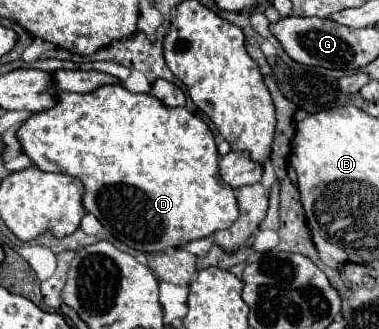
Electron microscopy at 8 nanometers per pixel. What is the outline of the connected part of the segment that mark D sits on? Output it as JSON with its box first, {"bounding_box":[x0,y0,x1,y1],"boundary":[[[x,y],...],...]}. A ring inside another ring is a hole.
{"bounding_box":[17,85,237,253],"boundary":[[[103,85],[93,93],[67,93],[61,91],[59,93],[59,103],[47,111],[35,113],[27,119],[27,123],[21,125],[21,129],[17,131],[17,137],[21,141],[23,153],[29,155],[29,159],[41,169],[41,171],[53,171],[53,173],[67,173],[71,177],[81,179],[83,187],[85,187],[85,195],[83,195],[83,205],[89,213],[93,213],[101,225],[121,243],[125,243],[131,249],[137,251],[147,251],[147,253],[163,253],[171,247],[181,247],[189,241],[201,239],[201,237],[209,237],[219,229],[227,229],[231,227],[237,217],[237,197],[235,197],[235,189],[229,187],[221,177],[219,177],[219,153],[217,153],[217,145],[213,139],[213,133],[209,131],[207,123],[203,119],[199,119],[197,115],[189,113],[185,107],[165,107],[159,99],[151,97],[151,95],[139,95],[139,93],[131,93],[127,91],[123,85]]]}

